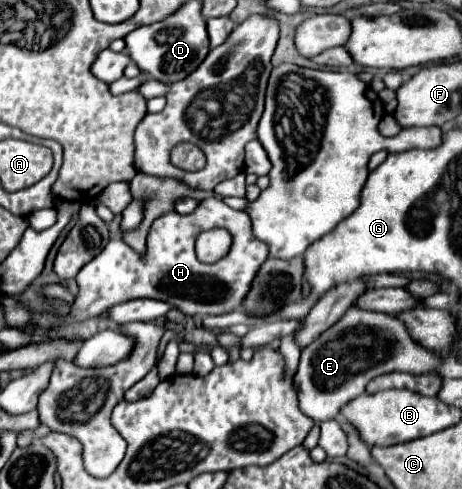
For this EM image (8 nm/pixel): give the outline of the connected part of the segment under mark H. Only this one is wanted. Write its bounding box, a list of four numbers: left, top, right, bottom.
[25,197,269,335]

